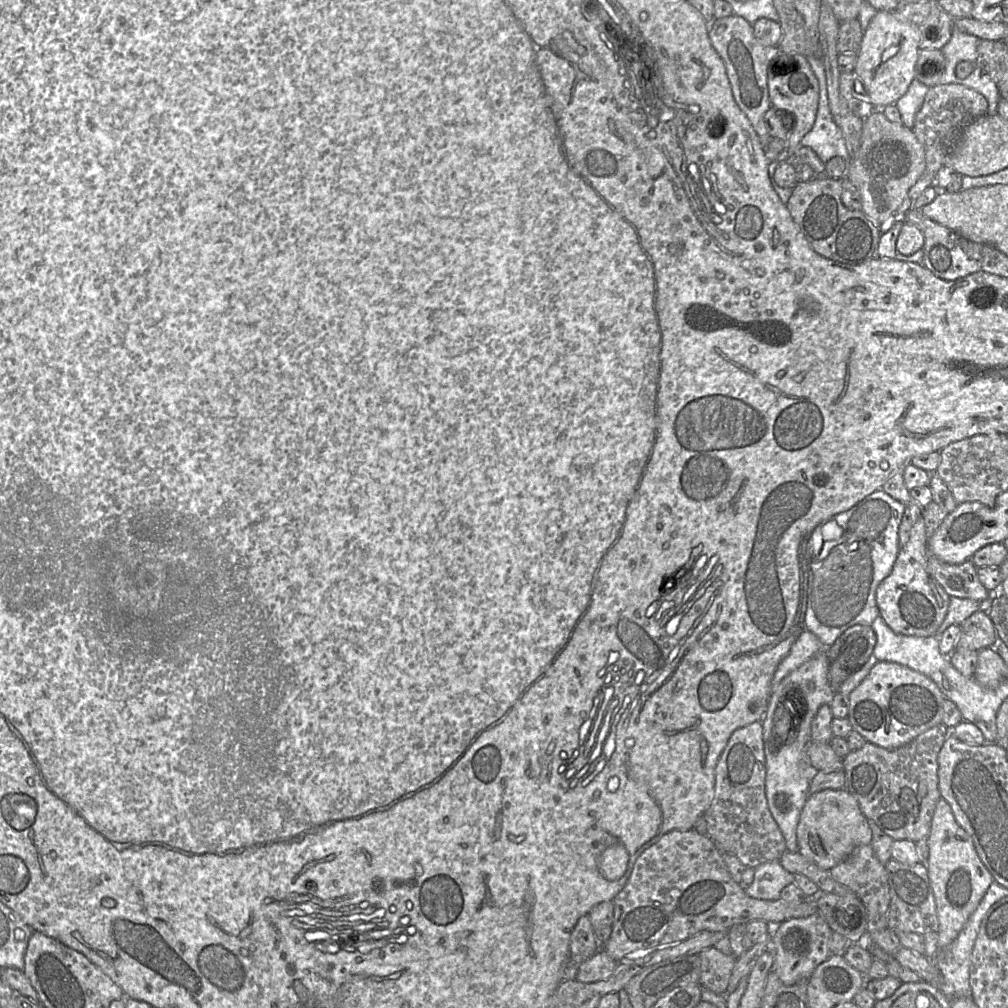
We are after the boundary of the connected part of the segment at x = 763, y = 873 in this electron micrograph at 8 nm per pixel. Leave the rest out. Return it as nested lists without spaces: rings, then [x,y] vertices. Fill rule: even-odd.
[[[778,860],[760,864],[754,869],[754,880],[744,889],[756,899],[778,900],[782,889],[795,881],[794,874],[785,870]]]

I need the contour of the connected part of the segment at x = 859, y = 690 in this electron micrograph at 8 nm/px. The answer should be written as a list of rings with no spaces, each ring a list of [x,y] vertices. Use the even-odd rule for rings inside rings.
[[[878,661],[848,697],[847,718],[852,729],[860,733],[867,742],[886,749],[899,748],[941,724],[946,699],[936,683],[926,675],[888,661]]]

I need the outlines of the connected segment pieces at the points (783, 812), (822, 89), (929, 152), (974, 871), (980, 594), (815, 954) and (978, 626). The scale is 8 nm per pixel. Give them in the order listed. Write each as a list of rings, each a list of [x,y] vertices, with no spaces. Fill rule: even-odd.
[[[821,650],[821,651],[820,651],[820,652],[818,652],[818,653],[817,653],[817,654],[816,654],[816,655],[814,655],[814,656],[813,656],[813,657],[811,657],[811,658],[810,658],[810,659],[809,659],[809,660],[807,660],[807,661],[806,661],[806,662],[805,662],[805,663],[803,663],[803,664],[802,664],[802,665],[801,665],[801,666],[800,666],[800,667],[798,667],[798,668],[797,668],[797,669],[795,669],[795,670],[794,670],[794,671],[792,671],[792,672],[791,672],[791,673],[790,673],[790,674],[788,674],[788,675],[787,675],[787,676],[786,676],[786,677],[784,677],[784,678],[783,678],[783,679],[782,679],[782,680],[781,680],[781,682],[780,682],[780,683],[779,683],[779,685],[778,685],[778,686],[777,686],[777,687],[776,687],[776,688],[775,688],[775,689],[774,689],[774,690],[773,690],[773,691],[772,691],[772,693],[771,693],[771,696],[770,696],[770,700],[769,700],[769,703],[768,703],[768,707],[767,707],[767,710],[766,710],[766,712],[765,712],[765,715],[764,715],[764,716],[763,716],[763,718],[762,718],[762,720],[761,720],[761,723],[762,723],[762,729],[763,729],[763,743],[764,743],[764,752],[765,752],[765,761],[766,761],[766,778],[765,778],[765,791],[766,791],[766,798],[767,798],[767,802],[768,802],[768,805],[769,805],[769,809],[770,809],[770,812],[771,812],[771,814],[772,814],[772,816],[773,816],[773,818],[774,818],[774,819],[775,819],[775,821],[776,821],[776,823],[777,823],[777,824],[778,824],[778,827],[779,827],[779,829],[780,829],[780,830],[781,830],[781,832],[782,832],[782,834],[783,834],[783,837],[784,837],[784,839],[785,839],[785,843],[786,843],[786,848],[787,848],[787,850],[788,850],[788,851],[790,851],[790,852],[798,852],[798,844],[797,844],[797,825],[798,825],[798,822],[799,822],[799,819],[800,819],[800,814],[801,814],[801,811],[802,811],[802,809],[803,809],[803,806],[804,806],[804,804],[805,804],[805,802],[806,802],[806,800],[807,800],[807,798],[808,798],[808,797],[809,797],[809,786],[810,786],[810,782],[811,782],[811,780],[812,780],[812,779],[813,779],[813,777],[814,777],[814,776],[815,776],[815,775],[816,775],[816,772],[818,772],[818,771],[817,771],[817,770],[816,770],[816,769],[815,769],[815,768],[814,768],[814,767],[813,767],[813,766],[812,766],[812,765],[811,765],[811,762],[810,762],[810,760],[809,760],[809,759],[808,759],[808,756],[807,756],[807,751],[806,751],[806,748],[807,748],[807,745],[808,745],[808,743],[809,743],[809,741],[811,741],[811,740],[812,740],[812,739],[811,739],[811,724],[812,724],[812,721],[813,721],[813,719],[814,719],[814,718],[815,718],[815,716],[816,716],[816,714],[817,714],[817,711],[818,711],[818,709],[819,709],[819,708],[820,708],[820,707],[821,707],[821,706],[822,706],[822,705],[831,705],[831,702],[832,702],[832,700],[833,700],[833,699],[834,699],[834,696],[835,696],[835,694],[836,694],[836,692],[835,692],[835,691],[834,691],[834,690],[833,690],[833,689],[832,689],[832,688],[831,688],[831,687],[830,687],[830,685],[829,685],[829,682],[828,682],[828,668],[829,668],[829,660],[828,660],[828,656],[827,656],[827,653],[826,653],[826,650]],[[807,682],[813,682],[813,683],[814,683],[814,689],[807,689],[807,687],[806,687],[806,683],[807,683]],[[796,689],[798,689],[798,693],[799,693],[799,691],[800,691],[800,693],[801,693],[801,695],[802,695],[802,696],[803,696],[803,697],[804,697],[804,699],[805,699],[805,711],[804,711],[804,716],[802,716],[802,719],[801,719],[801,720],[800,720],[800,721],[799,721],[799,726],[800,726],[800,727],[802,727],[802,733],[801,733],[801,735],[800,735],[800,736],[799,736],[799,739],[798,739],[798,740],[794,740],[794,739],[789,739],[789,738],[785,738],[785,724],[787,724],[787,723],[788,723],[788,724],[789,724],[789,725],[795,725],[795,724],[796,724],[796,725],[797,725],[797,724],[798,724],[798,707],[795,707],[795,701],[793,701],[793,692],[795,692],[795,690],[796,690]]]
[[[813,56],[805,58],[818,81],[819,102],[815,122],[801,139],[801,145],[811,148],[824,163],[833,157],[843,158],[847,161],[848,170],[851,155],[842,132],[830,112],[823,61],[820,58],[813,58]]]
[[[939,84],[929,87],[922,107],[917,112],[913,132],[925,151],[926,167],[916,184],[896,211],[898,219],[912,209],[914,201],[929,186],[933,186],[938,171],[945,166],[945,157],[953,149],[964,130],[976,119],[986,115],[988,102],[976,90],[960,84]]]
[[[942,797],[936,805],[932,819],[928,848],[925,865],[936,901],[939,921],[938,948],[941,950],[956,939],[994,880],[980,860],[972,838],[957,823],[950,805]]]
[[[928,553],[927,567],[930,574],[950,597],[969,598],[987,604],[992,592],[980,582],[977,567],[971,560],[961,564],[948,564]]]
[[[819,912],[808,917],[786,920],[771,926],[771,930],[769,950],[774,954],[771,971],[775,972],[785,985],[808,979],[815,968],[831,956],[830,939],[834,931]]]
[[[982,608],[960,624],[960,636],[956,651],[980,651],[993,646],[998,640],[996,628]]]

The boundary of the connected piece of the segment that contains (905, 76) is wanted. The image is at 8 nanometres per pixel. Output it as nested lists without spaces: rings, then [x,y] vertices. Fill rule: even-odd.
[[[877,11],[864,31],[853,70],[864,86],[864,100],[872,103],[875,110],[895,104],[915,78],[919,51],[918,24],[903,22],[892,11]]]

